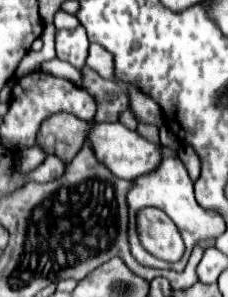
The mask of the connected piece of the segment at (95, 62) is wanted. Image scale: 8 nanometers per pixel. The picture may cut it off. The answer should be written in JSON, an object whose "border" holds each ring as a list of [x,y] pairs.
{"border":[[[90,44],[86,64],[96,70],[102,78],[120,82],[118,78],[114,78],[114,56],[110,56],[110,52],[106,52],[106,48],[102,48],[100,44]]]}

